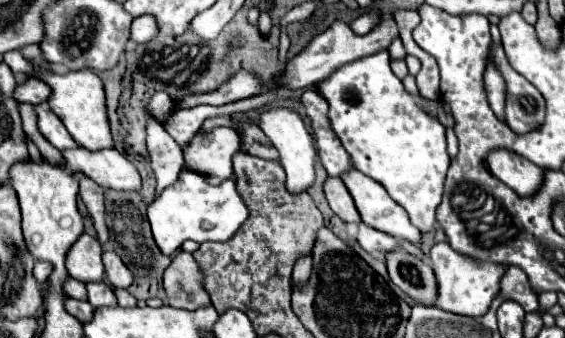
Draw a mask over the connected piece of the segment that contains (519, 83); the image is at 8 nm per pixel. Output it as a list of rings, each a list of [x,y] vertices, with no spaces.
[[[500,43],[490,47],[490,57],[506,83],[506,107],[504,107],[506,125],[516,133],[528,133],[536,129],[544,121],[546,113],[544,97],[540,95],[540,91],[536,91],[534,85],[530,85],[520,73],[516,73],[508,65]]]

